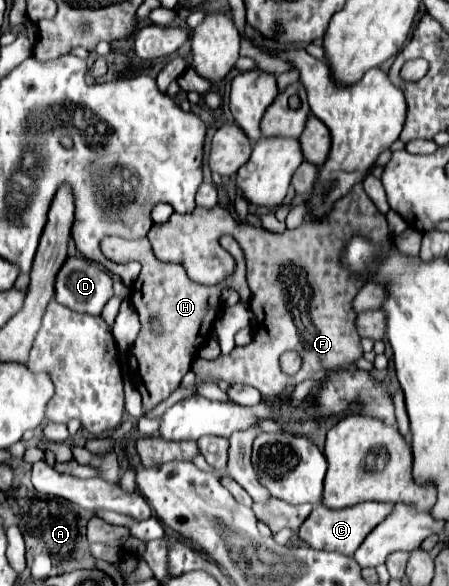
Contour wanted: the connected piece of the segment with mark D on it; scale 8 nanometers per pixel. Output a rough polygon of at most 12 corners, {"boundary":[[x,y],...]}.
{"boundary":[[69,258],[55,300],[99,316],[111,296],[109,272]]}

